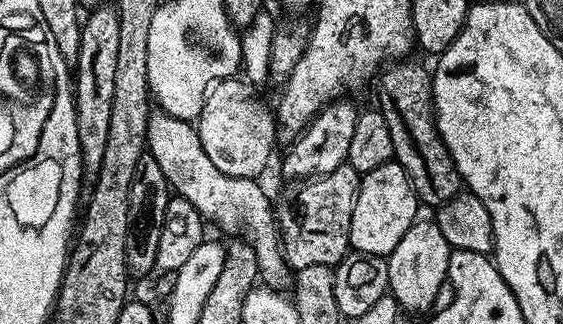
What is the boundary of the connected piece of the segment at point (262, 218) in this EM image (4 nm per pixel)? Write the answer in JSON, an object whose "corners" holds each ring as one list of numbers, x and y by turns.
{"corners":[[160,109,149,116,148,154,159,161,159,169,163,169,170,188,180,198,191,201,195,209,199,209,202,219,222,227,226,236,240,237,255,249,259,279,264,286,274,289,285,289,291,283,291,268,285,262,283,235,279,230,279,219,273,216,273,207,269,204,269,195,260,187,257,179,240,179,231,177,215,165,211,165,211,157,203,149,203,141,199,137,196,126,190,121,166,115]]}

